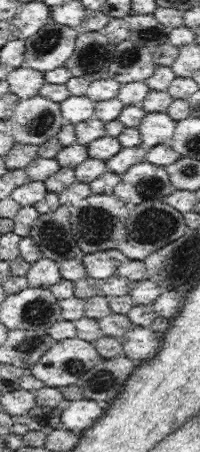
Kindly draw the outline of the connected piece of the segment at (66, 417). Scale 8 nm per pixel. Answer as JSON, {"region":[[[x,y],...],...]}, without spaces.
{"region":[[[81,398],[63,404],[60,412],[63,427],[83,432],[105,412],[94,400]]]}

